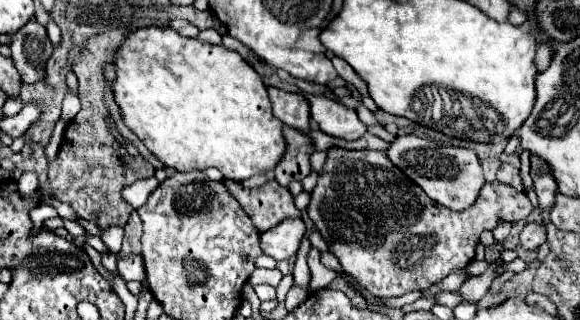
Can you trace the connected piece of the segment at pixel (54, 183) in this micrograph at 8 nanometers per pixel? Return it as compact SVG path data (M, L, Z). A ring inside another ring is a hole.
M110 30L110 34L100 34L100 38L92 38L90 44L86 44L86 50L82 50L82 58L74 66L74 74L78 76L80 84L78 96L82 102L82 110L66 126L60 152L48 168L52 196L68 202L80 218L94 220L100 228L114 224L124 226L134 208L124 204L122 190L136 180L154 176L154 166L108 120L108 106L104 102L104 66L114 60L122 40L122 30Z

